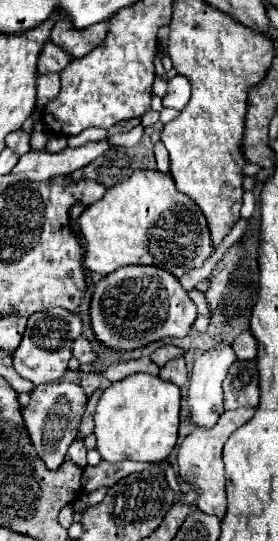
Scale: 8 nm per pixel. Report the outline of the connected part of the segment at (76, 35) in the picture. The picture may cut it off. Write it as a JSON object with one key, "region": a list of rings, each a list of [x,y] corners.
{"region":[[[60,18],[52,28],[50,40],[62,46],[66,52],[70,52],[74,58],[80,58],[104,42],[108,34],[108,26],[110,26],[110,20],[104,20],[90,28],[78,30],[68,18]]]}

